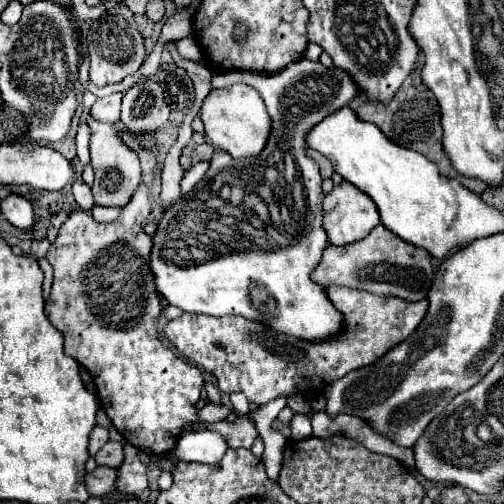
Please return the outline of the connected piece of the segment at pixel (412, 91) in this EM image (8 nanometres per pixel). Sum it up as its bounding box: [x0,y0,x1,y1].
[356,85,486,193]

